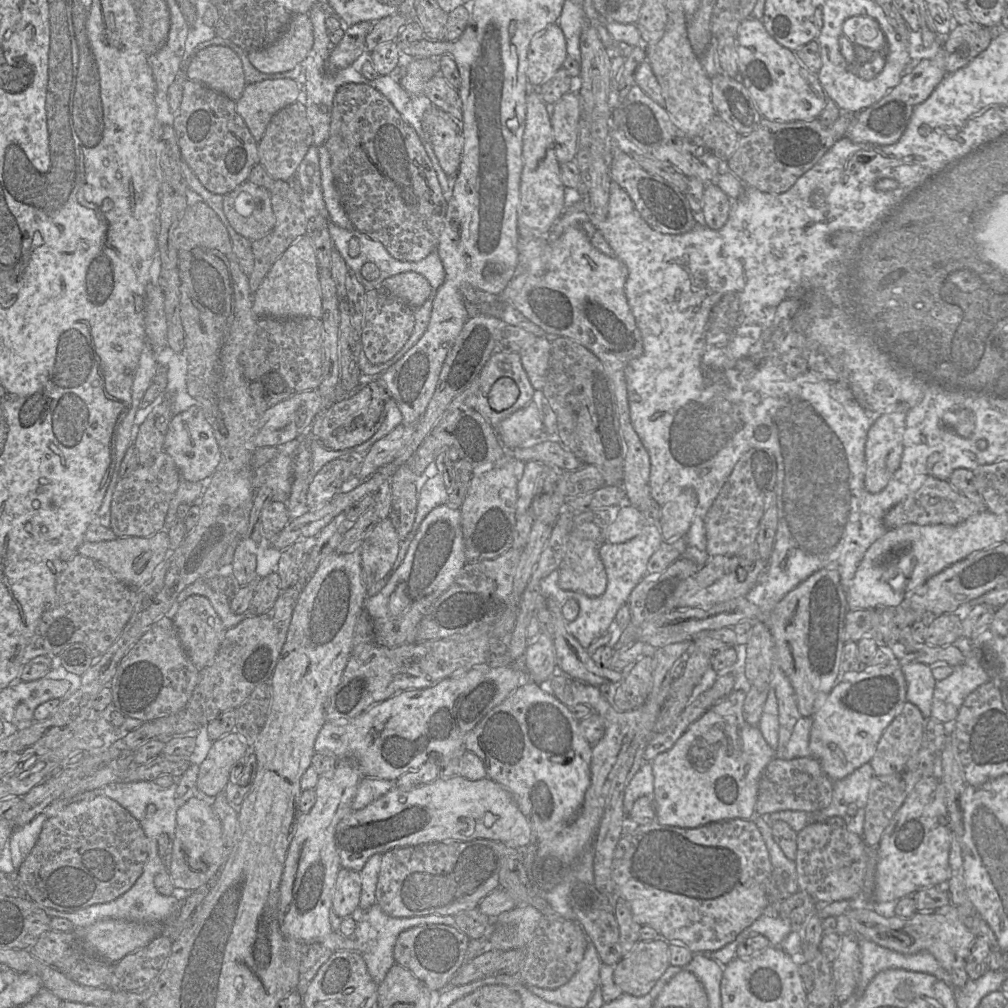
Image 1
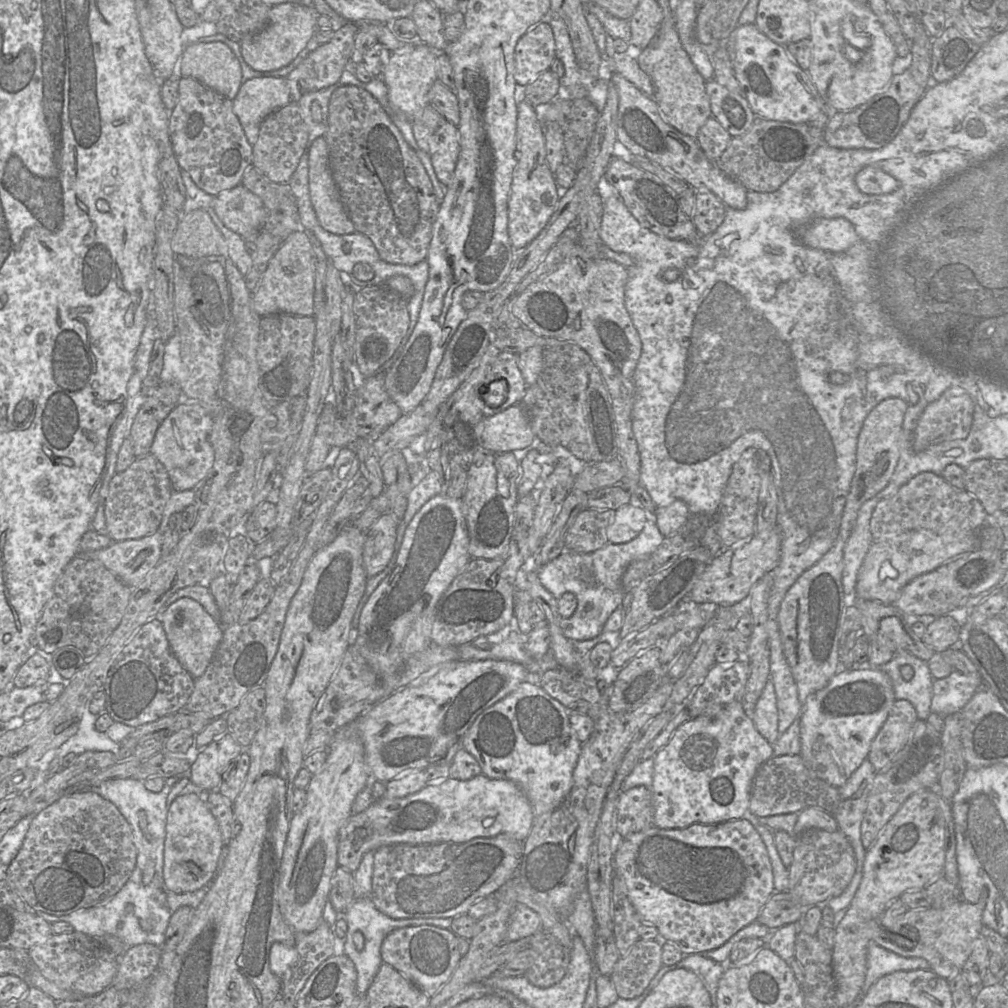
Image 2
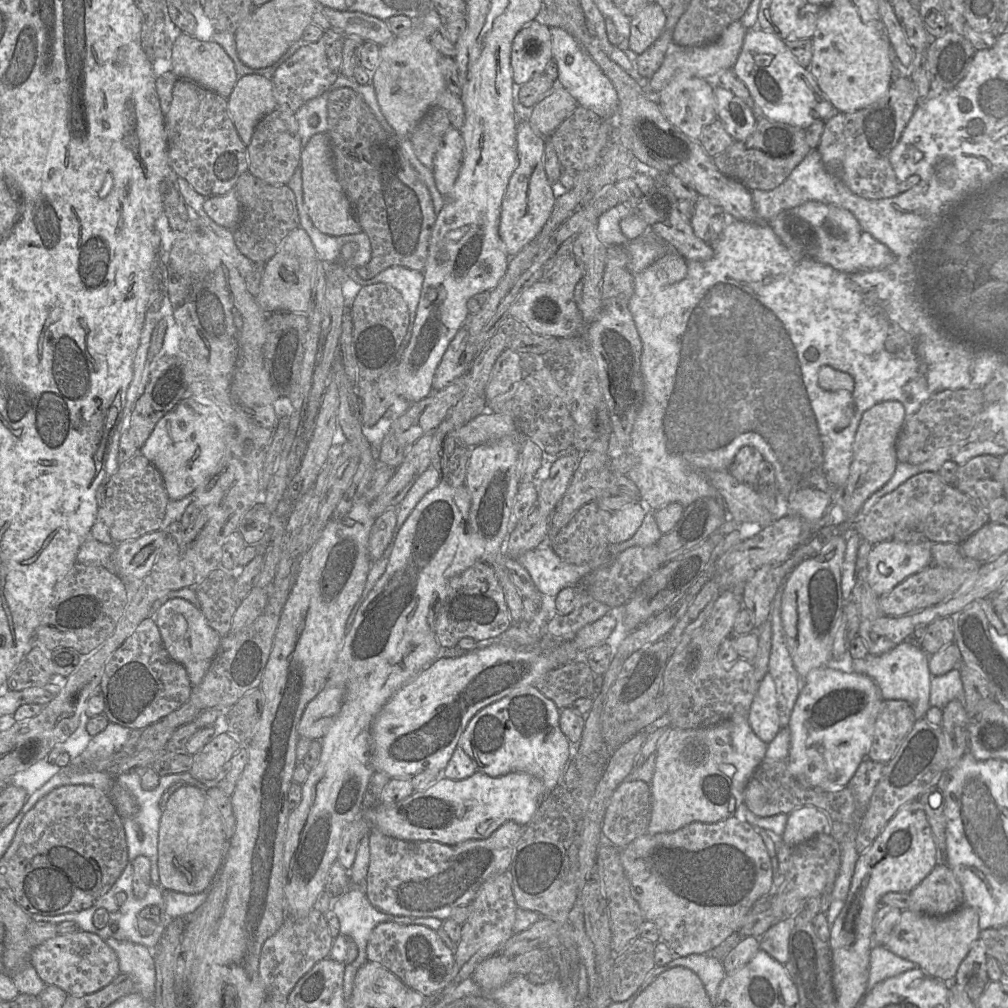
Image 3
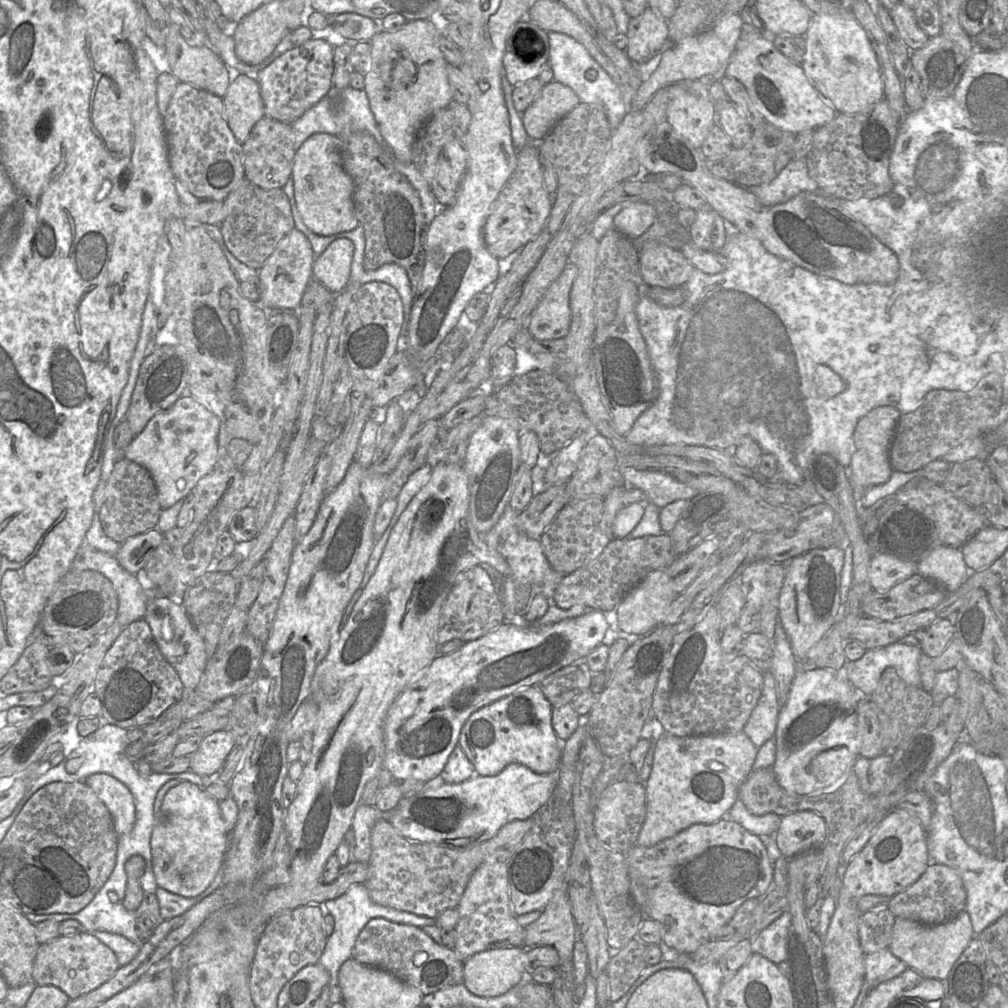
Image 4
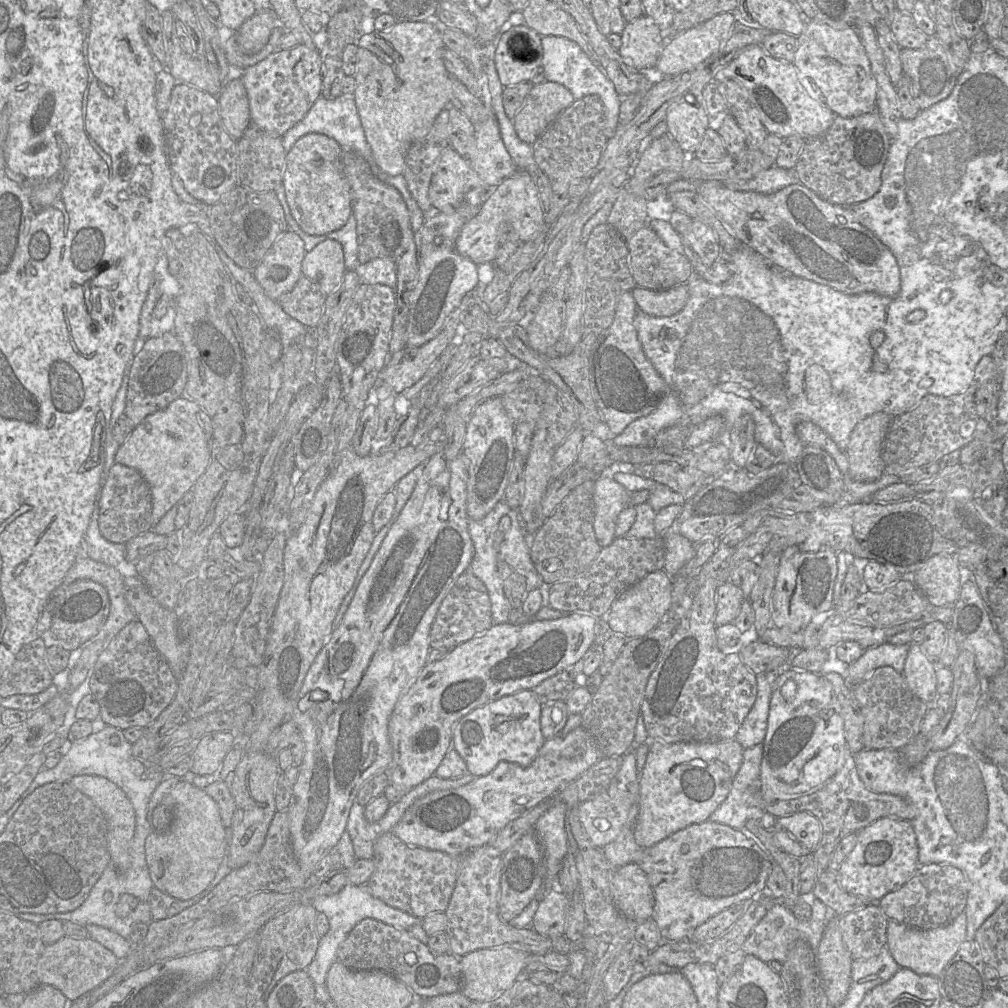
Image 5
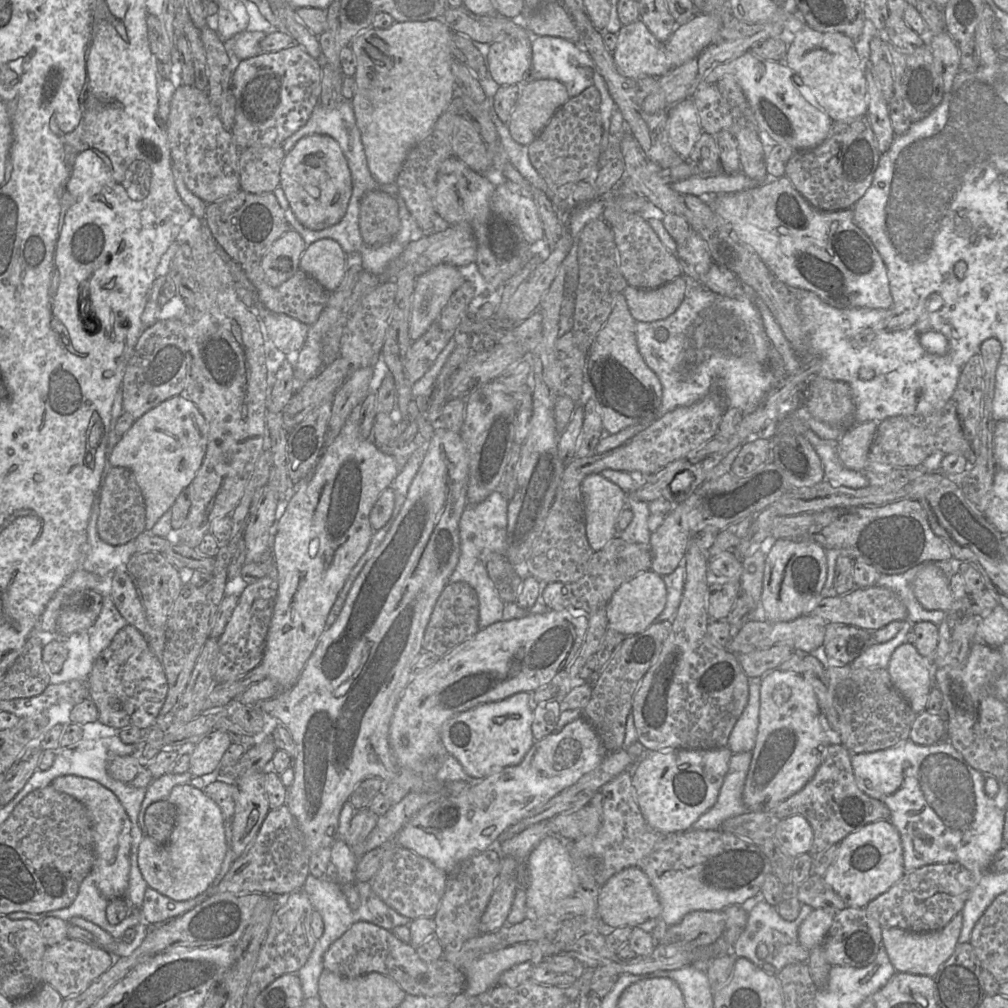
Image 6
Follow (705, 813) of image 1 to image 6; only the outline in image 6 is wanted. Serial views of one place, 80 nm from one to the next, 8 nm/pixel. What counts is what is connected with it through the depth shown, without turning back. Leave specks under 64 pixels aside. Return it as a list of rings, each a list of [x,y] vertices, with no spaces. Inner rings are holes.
[[[729,748],[713,750],[647,751],[638,765],[629,768],[636,801],[647,824],[669,834],[690,829],[716,802],[732,756]]]

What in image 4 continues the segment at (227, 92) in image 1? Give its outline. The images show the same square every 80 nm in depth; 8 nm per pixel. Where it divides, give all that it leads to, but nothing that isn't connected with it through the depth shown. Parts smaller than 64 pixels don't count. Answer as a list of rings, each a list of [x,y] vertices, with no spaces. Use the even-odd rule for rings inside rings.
[[[170,22],[164,49],[170,71],[180,82],[192,84],[220,98],[225,96],[231,82],[230,73],[226,64],[209,45],[189,45],[178,31],[178,26]]]

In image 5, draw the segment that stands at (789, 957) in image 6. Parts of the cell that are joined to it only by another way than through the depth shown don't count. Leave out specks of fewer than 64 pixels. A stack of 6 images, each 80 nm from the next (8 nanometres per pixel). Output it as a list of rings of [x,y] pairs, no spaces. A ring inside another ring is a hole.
[[[814,899],[811,905],[812,916],[809,921],[798,921],[791,910],[782,903],[776,903],[770,908],[765,917],[753,928],[747,940],[742,945],[746,955],[754,955],[769,963],[777,961],[783,964],[788,952],[797,940],[807,940],[816,952],[825,932],[825,904]]]

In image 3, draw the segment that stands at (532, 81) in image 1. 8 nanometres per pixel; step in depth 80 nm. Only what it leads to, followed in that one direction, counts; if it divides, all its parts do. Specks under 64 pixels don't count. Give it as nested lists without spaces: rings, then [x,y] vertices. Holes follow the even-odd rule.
[[[539,19],[521,28],[511,46],[513,82],[523,85],[536,75],[545,72],[552,59],[550,27]]]

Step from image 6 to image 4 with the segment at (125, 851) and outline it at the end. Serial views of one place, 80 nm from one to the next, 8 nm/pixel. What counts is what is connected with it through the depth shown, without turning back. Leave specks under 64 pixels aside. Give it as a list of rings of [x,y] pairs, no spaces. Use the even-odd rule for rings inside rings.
[[[93,774],[84,783],[89,786],[109,810],[118,836],[132,831],[136,818],[133,795],[119,780],[108,774]]]

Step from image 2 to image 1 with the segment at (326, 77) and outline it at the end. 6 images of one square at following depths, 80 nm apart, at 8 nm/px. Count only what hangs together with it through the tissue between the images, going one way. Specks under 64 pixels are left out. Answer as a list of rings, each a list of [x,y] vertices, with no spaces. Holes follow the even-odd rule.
[[[359,22],[345,27],[341,41],[332,47],[326,62],[326,71],[334,74],[350,66],[365,51],[365,37],[374,22]]]

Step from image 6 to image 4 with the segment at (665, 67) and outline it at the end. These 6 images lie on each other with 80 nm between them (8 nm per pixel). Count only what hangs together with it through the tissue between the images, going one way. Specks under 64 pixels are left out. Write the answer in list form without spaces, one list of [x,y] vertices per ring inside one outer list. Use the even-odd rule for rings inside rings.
[[[647,7],[643,13],[630,19],[626,55],[634,64],[647,62],[670,44],[668,31],[668,21]]]

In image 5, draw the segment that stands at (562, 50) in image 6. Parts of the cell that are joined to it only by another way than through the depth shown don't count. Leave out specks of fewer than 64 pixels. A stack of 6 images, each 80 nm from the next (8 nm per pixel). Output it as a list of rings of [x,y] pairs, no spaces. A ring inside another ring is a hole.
[[[547,35],[542,36],[541,44],[543,49],[541,67],[546,80],[564,85],[570,90],[575,100],[592,94],[599,96],[606,115],[605,134],[608,140],[612,138],[619,126],[619,111],[622,101],[614,84],[601,69],[593,64],[576,42],[562,36]]]

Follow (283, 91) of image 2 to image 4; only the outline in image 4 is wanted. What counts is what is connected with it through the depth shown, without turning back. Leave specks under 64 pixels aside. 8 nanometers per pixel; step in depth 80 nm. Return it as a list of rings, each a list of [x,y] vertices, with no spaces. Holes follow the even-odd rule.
[[[239,74],[222,99],[227,123],[236,140],[243,144],[256,122],[265,116],[259,83],[256,78]]]

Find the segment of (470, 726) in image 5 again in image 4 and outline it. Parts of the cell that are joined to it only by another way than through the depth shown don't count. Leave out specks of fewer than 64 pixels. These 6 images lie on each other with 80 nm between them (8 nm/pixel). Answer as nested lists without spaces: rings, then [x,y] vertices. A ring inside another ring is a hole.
[[[529,686],[473,712],[464,723],[458,740],[476,774],[493,776],[510,763],[520,763],[538,774],[555,771],[560,763],[562,742],[551,724],[552,705],[535,687]]]

